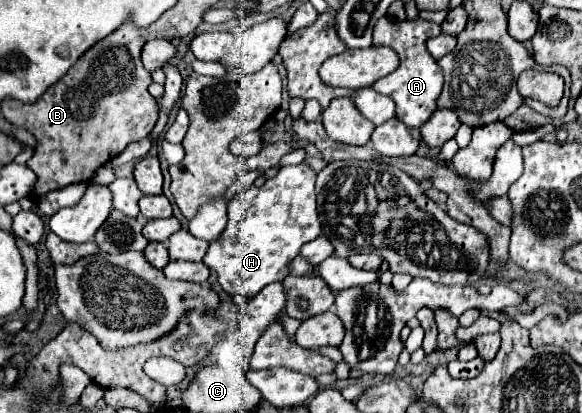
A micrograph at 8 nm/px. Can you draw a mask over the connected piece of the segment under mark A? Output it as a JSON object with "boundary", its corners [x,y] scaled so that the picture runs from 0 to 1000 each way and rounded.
{"boundary":[[[665,39],[648,53],[644,77],[641,77],[641,107],[668,111],[689,140],[686,165],[679,174],[672,174],[668,184],[648,194],[641,203],[641,213],[679,242],[682,286],[706,310],[723,310],[737,291],[737,281],[751,262],[751,237],[754,237],[758,213],[761,213],[761,169],[751,155],[751,145],[741,140],[741,131],[734,126],[734,111],[730,111],[734,92],[754,87],[754,82],[758,82],[758,68],[747,53],[723,48],[723,44],[682,53],[682,48],[672,48]]]}

